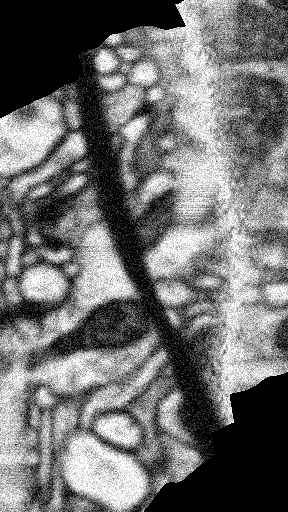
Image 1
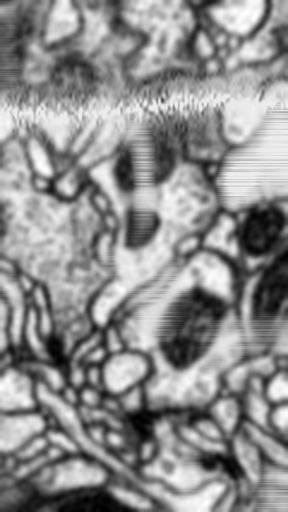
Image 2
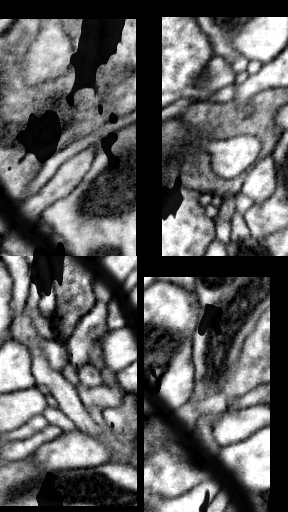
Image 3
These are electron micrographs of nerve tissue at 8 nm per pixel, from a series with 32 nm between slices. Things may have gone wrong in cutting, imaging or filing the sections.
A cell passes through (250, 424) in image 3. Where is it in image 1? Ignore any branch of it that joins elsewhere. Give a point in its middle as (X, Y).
(116, 428)

